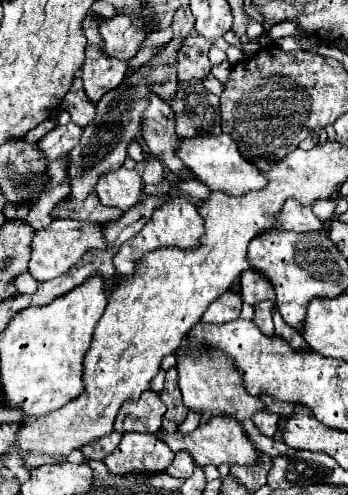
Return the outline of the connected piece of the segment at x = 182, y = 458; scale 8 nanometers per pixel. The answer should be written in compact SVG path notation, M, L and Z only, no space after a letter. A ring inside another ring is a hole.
M181 451L181 453L175 453L175 459L173 463L169 465L167 473L173 475L173 477L191 477L193 475L193 467L195 467L195 461L193 457L189 457L189 453Z

